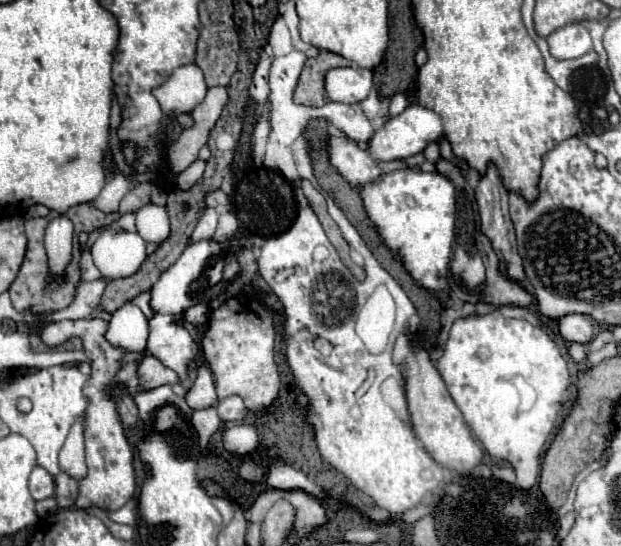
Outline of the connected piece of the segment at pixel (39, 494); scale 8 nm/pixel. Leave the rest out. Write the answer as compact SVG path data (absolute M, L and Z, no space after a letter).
M36 466L30 474L30 494L32 494L32 498L44 500L44 498L54 496L54 492L56 492L54 478L42 466Z

